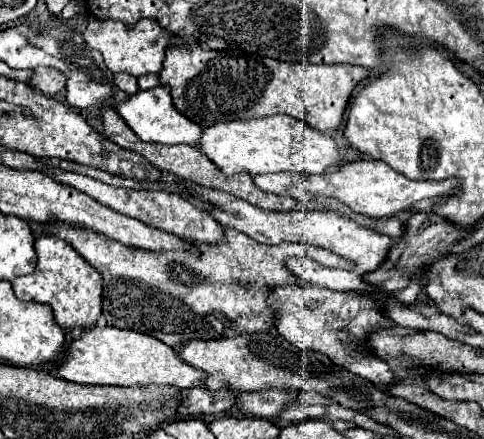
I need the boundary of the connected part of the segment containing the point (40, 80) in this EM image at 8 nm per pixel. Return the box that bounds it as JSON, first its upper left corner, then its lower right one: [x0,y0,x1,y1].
[29,67,65,97]

